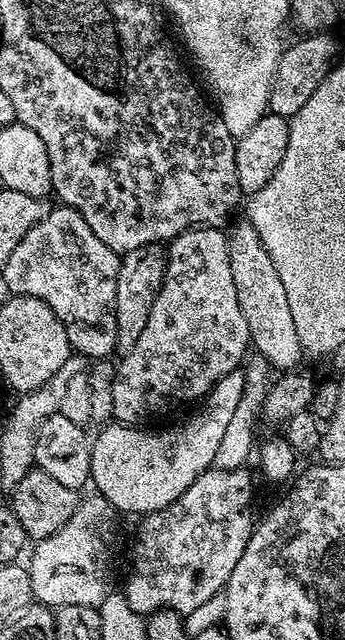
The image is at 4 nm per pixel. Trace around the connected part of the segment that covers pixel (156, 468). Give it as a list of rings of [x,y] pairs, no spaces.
[[[237,370],[229,373],[225,377],[221,377],[221,381],[217,381],[215,388],[202,400],[201,406],[203,408],[188,423],[183,423],[180,427],[171,427],[168,431],[147,431],[151,429],[144,429],[139,425],[124,425],[116,422],[104,426],[100,430],[104,431],[96,439],[94,436],[93,442],[91,443],[91,483],[93,484],[94,490],[98,494],[103,495],[105,500],[109,501],[115,507],[115,510],[123,515],[124,513],[127,515],[136,515],[136,517],[152,515],[155,511],[165,509],[170,503],[175,503],[177,497],[181,497],[181,493],[185,493],[185,489],[189,489],[189,485],[193,485],[193,481],[197,481],[197,477],[201,473],[212,470],[215,458],[217,457],[217,448],[221,446],[221,437],[225,437],[225,429],[229,425],[229,420],[232,419],[233,412],[237,410],[237,405],[240,404],[242,389],[245,387],[245,379],[246,377],[242,370]]]

